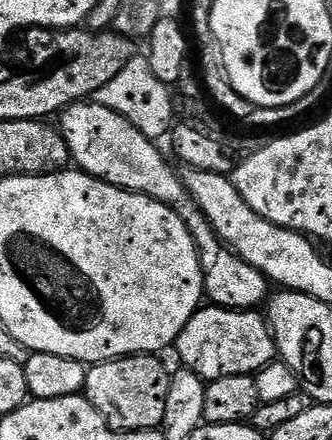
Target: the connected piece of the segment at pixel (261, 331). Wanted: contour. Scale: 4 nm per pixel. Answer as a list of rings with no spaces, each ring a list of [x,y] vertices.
[[[218,306],[200,307],[193,318],[189,318],[185,330],[181,330],[175,339],[173,352],[179,355],[178,363],[182,367],[197,374],[204,382],[229,378],[229,374],[252,375],[277,356],[271,325],[258,311]]]

